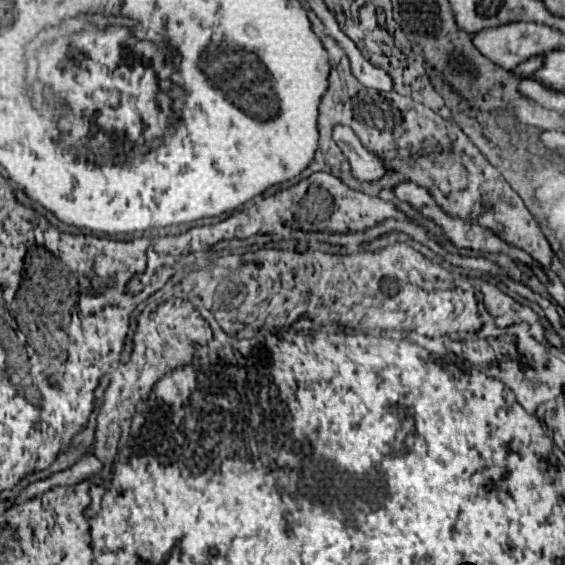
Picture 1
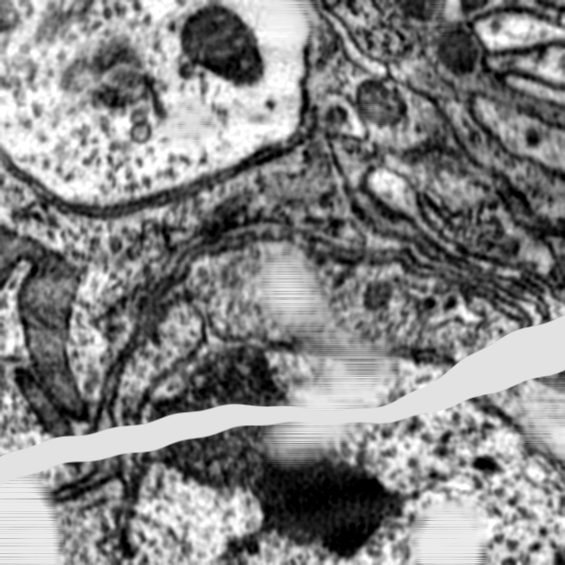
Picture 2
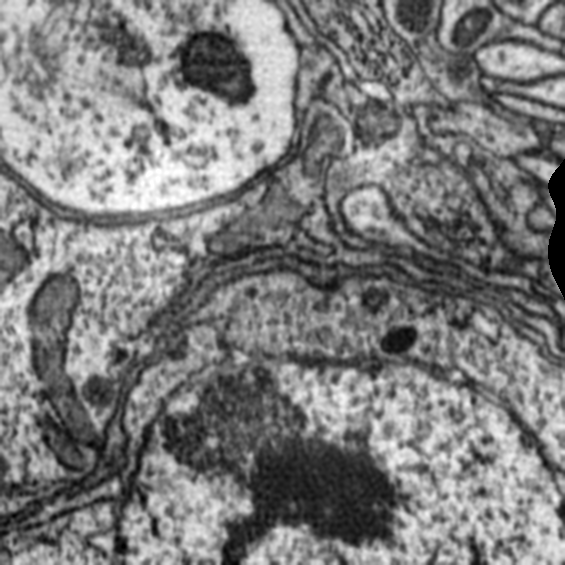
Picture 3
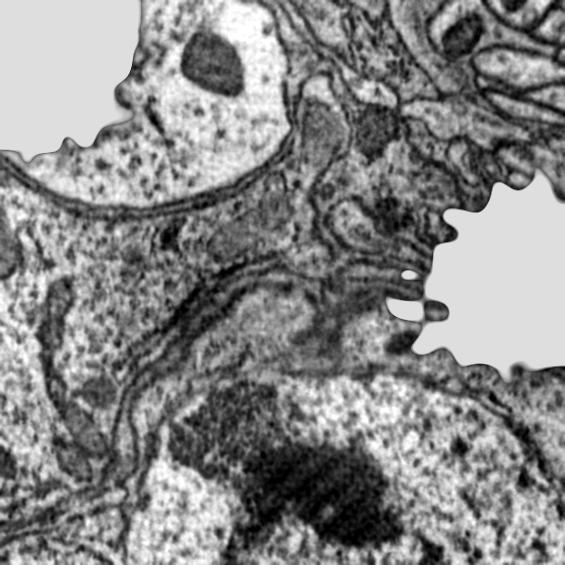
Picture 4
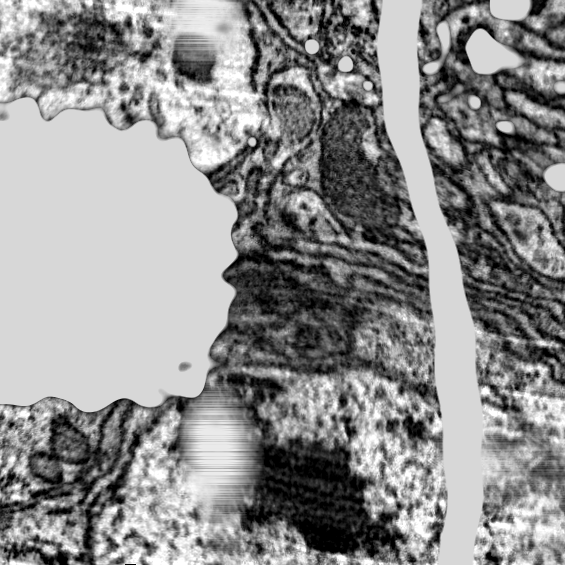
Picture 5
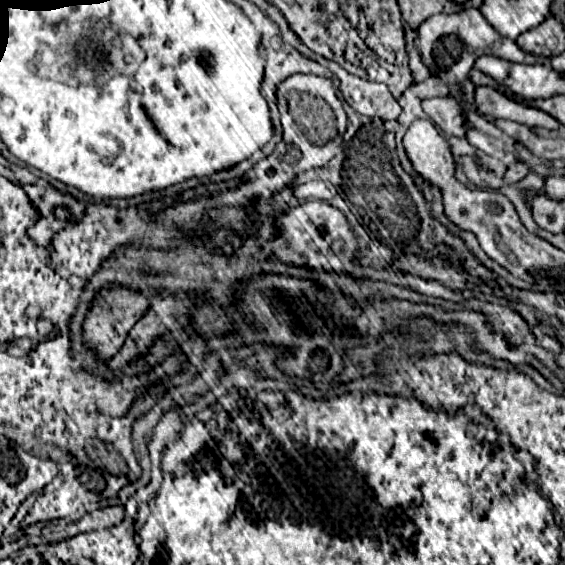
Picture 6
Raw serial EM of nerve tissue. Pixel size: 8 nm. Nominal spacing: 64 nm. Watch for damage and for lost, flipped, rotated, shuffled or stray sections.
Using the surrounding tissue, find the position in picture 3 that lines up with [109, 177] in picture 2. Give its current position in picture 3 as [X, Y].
[111, 192]

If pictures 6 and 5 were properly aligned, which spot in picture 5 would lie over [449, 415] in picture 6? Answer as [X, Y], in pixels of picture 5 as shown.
[431, 410]

